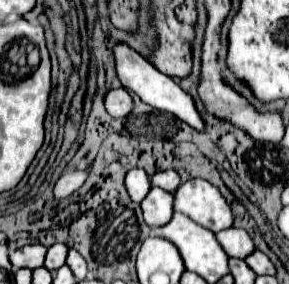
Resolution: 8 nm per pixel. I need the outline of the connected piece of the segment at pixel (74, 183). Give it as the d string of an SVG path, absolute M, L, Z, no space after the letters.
M65 171L55 183L53 197L55 199L69 197L71 193L75 193L85 183L85 179L87 179L87 171Z

